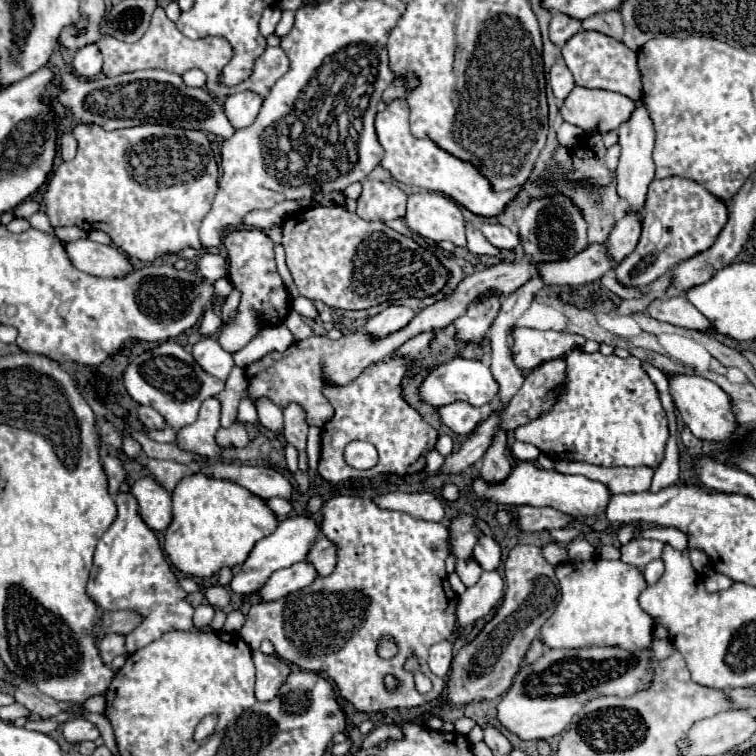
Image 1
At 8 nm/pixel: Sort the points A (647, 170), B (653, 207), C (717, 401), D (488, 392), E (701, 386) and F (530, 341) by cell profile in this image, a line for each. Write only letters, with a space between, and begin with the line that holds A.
A
B
C E
D
F

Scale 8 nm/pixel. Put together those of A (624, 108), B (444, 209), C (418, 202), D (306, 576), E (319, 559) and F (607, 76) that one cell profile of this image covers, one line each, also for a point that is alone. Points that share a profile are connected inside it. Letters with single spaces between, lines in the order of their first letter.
A
B C
D
E
F

